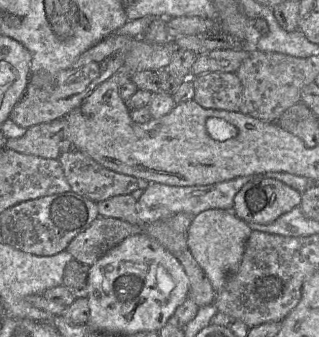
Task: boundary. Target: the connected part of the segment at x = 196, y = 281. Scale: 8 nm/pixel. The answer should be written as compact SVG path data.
M190 250L175 256L189 279L189 296L198 307L211 305L215 301L215 291L207 275L200 267Z

